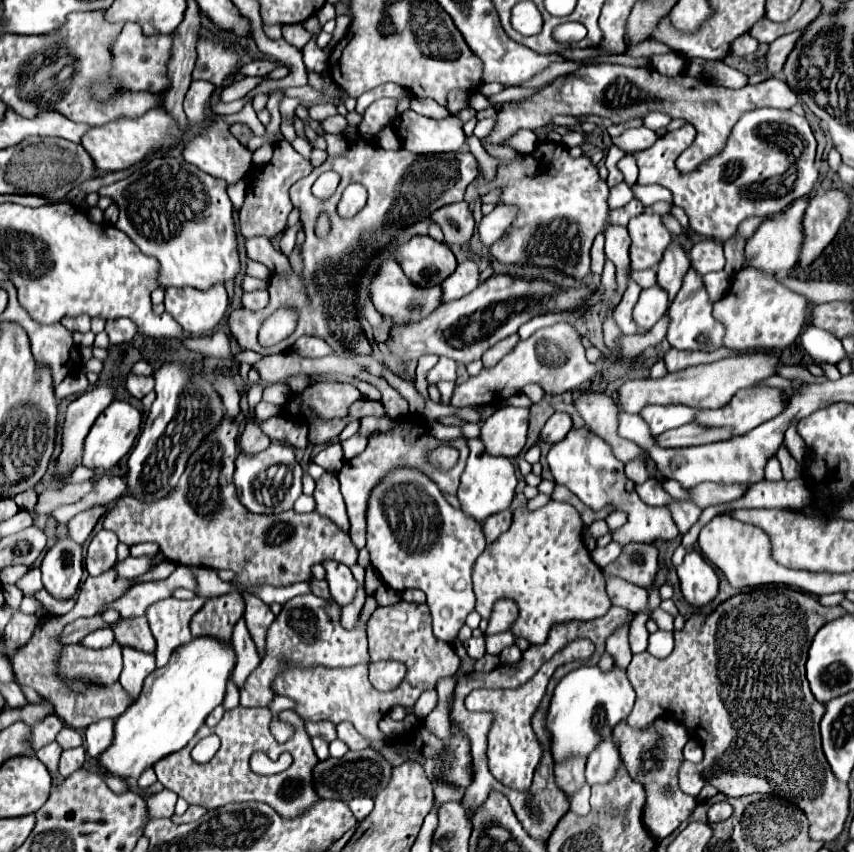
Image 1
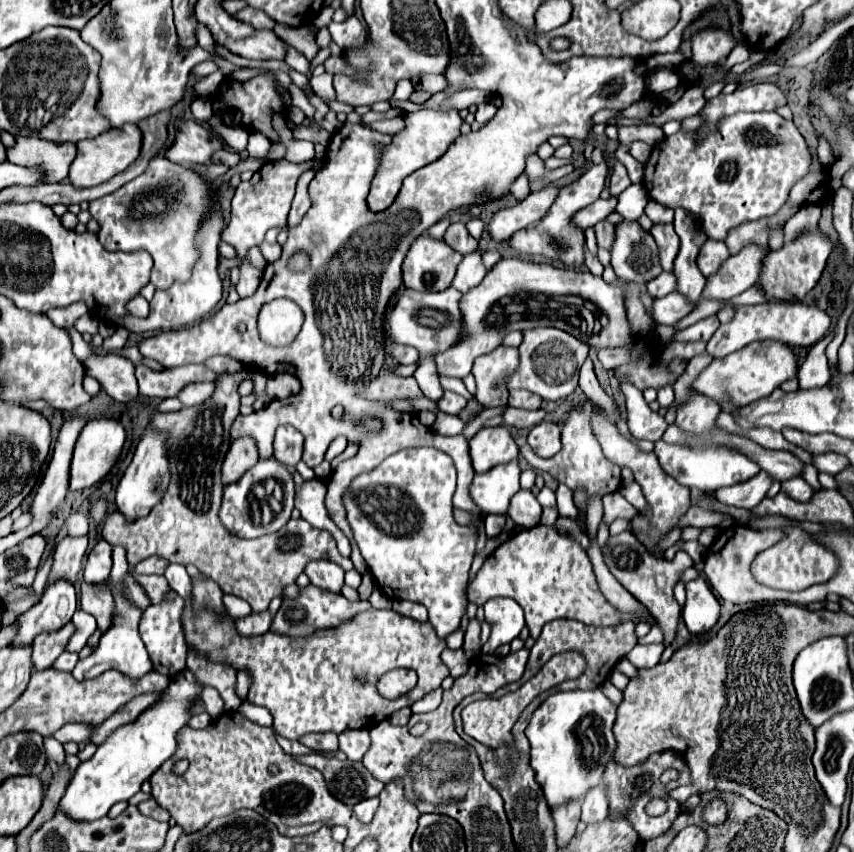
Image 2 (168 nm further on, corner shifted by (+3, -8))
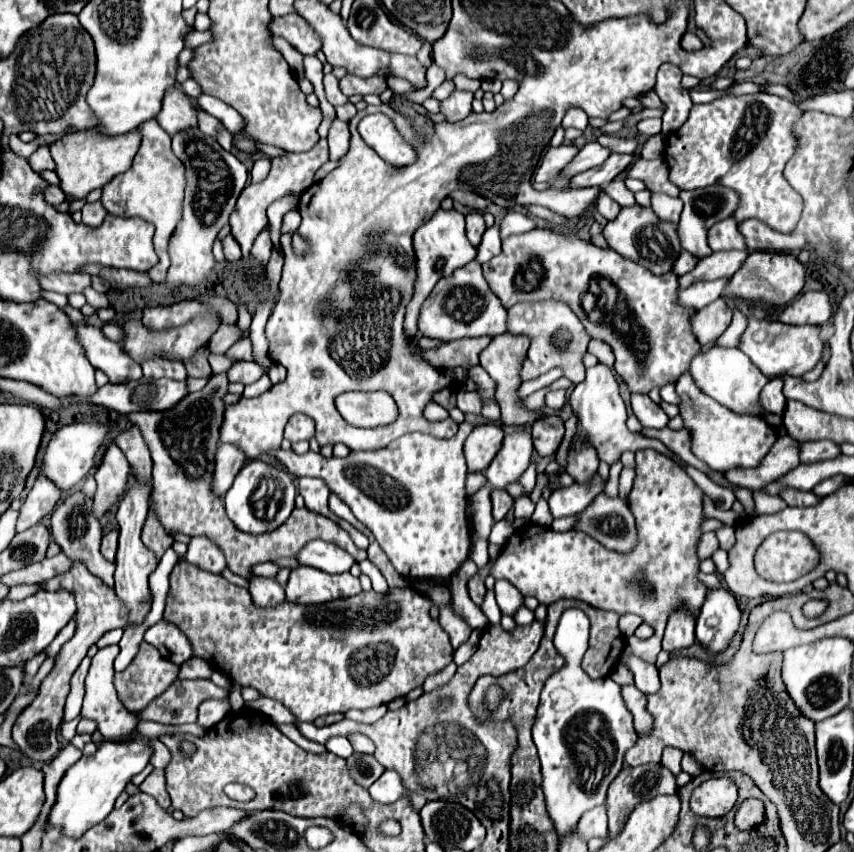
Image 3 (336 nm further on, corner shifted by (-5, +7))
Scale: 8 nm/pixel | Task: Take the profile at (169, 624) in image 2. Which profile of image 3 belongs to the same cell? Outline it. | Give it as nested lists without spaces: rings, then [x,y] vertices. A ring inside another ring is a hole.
[[[161,620],[147,630],[145,642],[155,646],[159,650],[159,654],[163,658],[171,660],[173,664],[183,664],[189,658],[193,658],[193,646],[191,646],[189,638],[175,624],[171,624],[167,620]]]

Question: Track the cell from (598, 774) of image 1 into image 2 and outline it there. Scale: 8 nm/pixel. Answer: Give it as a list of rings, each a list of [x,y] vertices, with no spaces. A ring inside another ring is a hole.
[[[601,783],[601,785],[593,787],[593,789],[585,795],[581,821],[583,821],[585,825],[591,825],[591,823],[603,821],[607,815],[609,815],[607,797],[605,797],[605,787],[603,787],[603,783]]]

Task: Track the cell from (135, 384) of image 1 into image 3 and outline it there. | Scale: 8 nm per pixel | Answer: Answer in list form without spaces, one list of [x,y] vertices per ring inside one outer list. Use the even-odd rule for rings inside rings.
[[[75,324],[79,332],[79,342],[83,344],[87,358],[97,370],[103,370],[109,376],[109,382],[121,384],[127,380],[139,380],[143,376],[141,364],[135,362],[121,344],[105,338],[97,326]]]

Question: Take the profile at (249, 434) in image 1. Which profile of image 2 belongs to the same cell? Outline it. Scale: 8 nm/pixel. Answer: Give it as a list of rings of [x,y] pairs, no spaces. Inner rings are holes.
[[[251,437],[235,439],[231,443],[227,455],[225,455],[225,461],[223,461],[223,469],[221,469],[223,485],[229,485],[229,483],[237,481],[257,461],[259,461],[259,453],[257,453],[255,441]]]

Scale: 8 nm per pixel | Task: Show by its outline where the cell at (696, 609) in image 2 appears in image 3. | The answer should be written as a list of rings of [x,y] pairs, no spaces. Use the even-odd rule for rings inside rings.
[[[709,588],[697,616],[697,640],[709,652],[721,652],[731,642],[739,626],[739,608],[727,588]]]

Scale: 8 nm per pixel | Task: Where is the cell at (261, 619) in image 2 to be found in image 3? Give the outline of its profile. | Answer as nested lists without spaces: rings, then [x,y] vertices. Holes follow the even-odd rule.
[[[257,576],[255,580],[251,580],[249,592],[251,592],[255,606],[259,608],[273,608],[285,600],[283,586],[279,586],[275,580],[269,580],[269,578]]]

